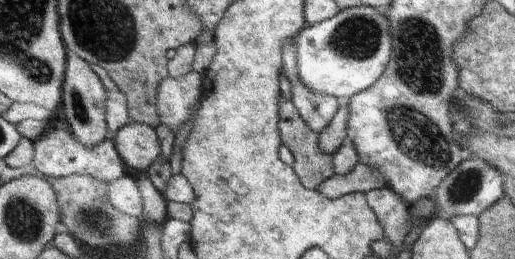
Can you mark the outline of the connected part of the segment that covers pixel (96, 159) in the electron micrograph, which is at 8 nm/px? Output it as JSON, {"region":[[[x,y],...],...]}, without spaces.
{"region":[[[51,122],[50,128],[32,142],[35,149],[31,164],[43,175],[56,178],[73,174],[88,175],[105,183],[111,183],[124,174],[124,161],[118,154],[112,139],[104,139],[94,146],[85,147],[72,132],[55,128]]]}

